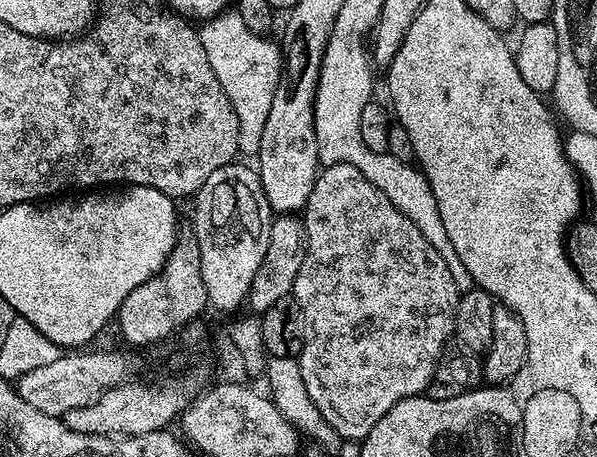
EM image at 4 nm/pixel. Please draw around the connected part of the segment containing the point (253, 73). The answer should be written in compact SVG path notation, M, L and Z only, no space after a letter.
M237 21L234 27L214 27L214 43L218 47L204 47L204 53L210 51L208 65L212 65L212 73L220 85L228 101L232 101L232 109L236 109L238 122L238 149L243 156L257 156L260 137L264 133L264 121L268 121L268 109L272 109L272 97L276 97L278 82L282 76L282 52L279 44L271 47L254 47L254 39L246 35L248 25Z

